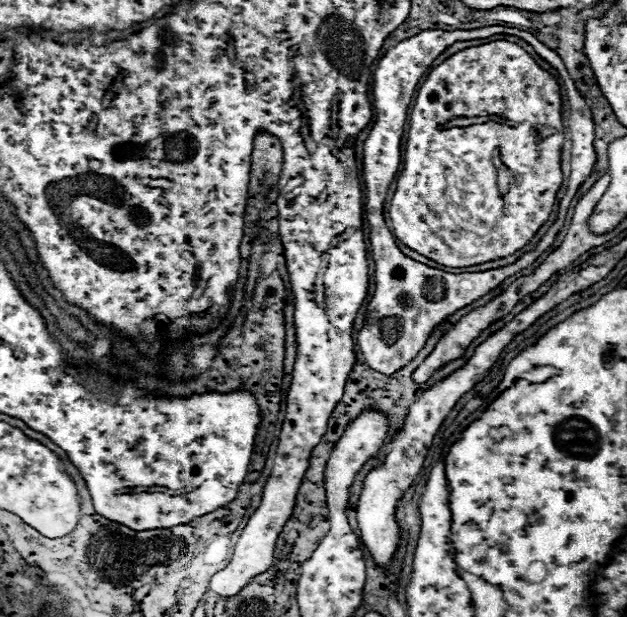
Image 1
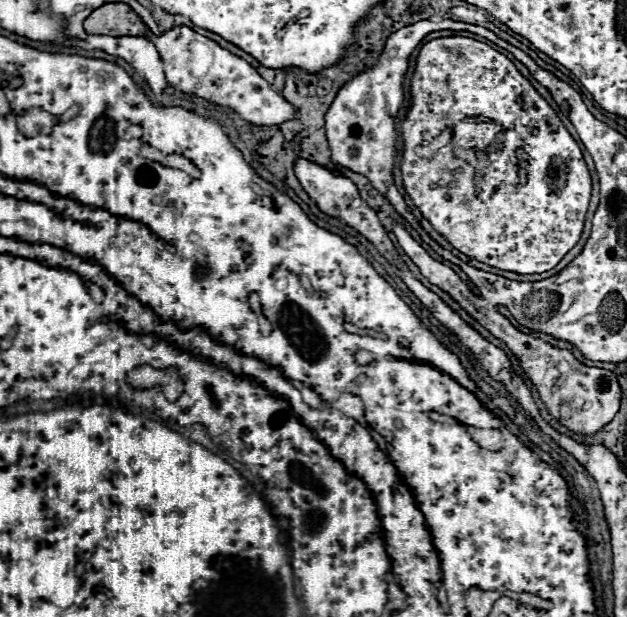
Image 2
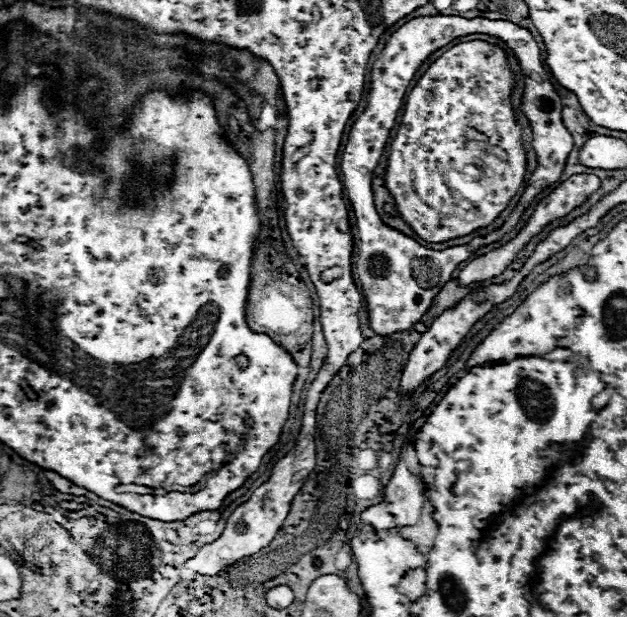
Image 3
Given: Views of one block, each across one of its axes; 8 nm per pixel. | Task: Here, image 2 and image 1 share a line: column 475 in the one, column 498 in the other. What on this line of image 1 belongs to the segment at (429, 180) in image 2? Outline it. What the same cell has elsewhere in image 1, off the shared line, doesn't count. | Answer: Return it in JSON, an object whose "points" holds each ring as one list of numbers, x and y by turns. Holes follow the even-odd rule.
{"points":[[494,40,482,46,460,50,446,58,440,66,432,68,424,80,422,92,418,90,416,94,411,112,402,172,398,174,396,192,388,206,388,218,394,236,414,252,452,268,498,260,526,246,538,228,548,220,556,202,556,192,562,184,560,152,564,142,564,124,562,96,556,78,542,70,534,58,518,44,508,40],[472,114,496,114,514,124,506,126,498,122,486,122,464,128,450,126,454,136,446,136,448,118],[498,176,504,176,504,190,500,190]]}

